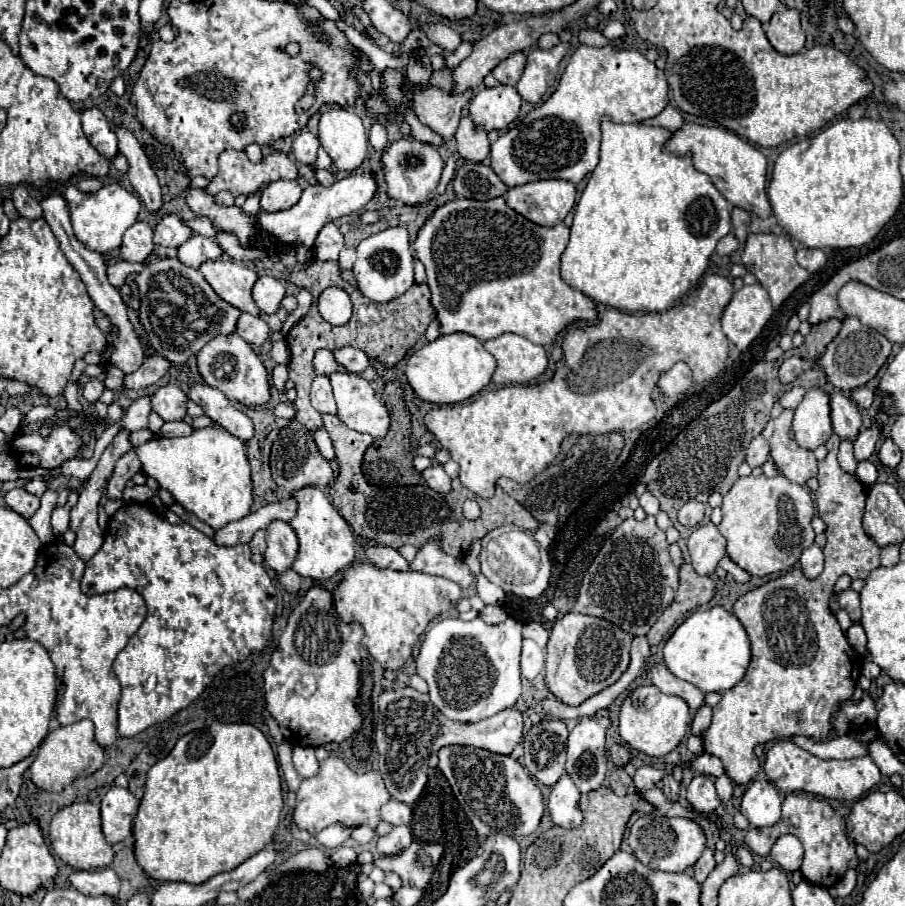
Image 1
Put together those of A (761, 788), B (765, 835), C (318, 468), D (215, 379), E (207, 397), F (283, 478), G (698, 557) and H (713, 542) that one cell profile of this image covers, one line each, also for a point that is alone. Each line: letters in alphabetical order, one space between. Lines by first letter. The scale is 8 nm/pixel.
A
B
C F
D
E
G H

